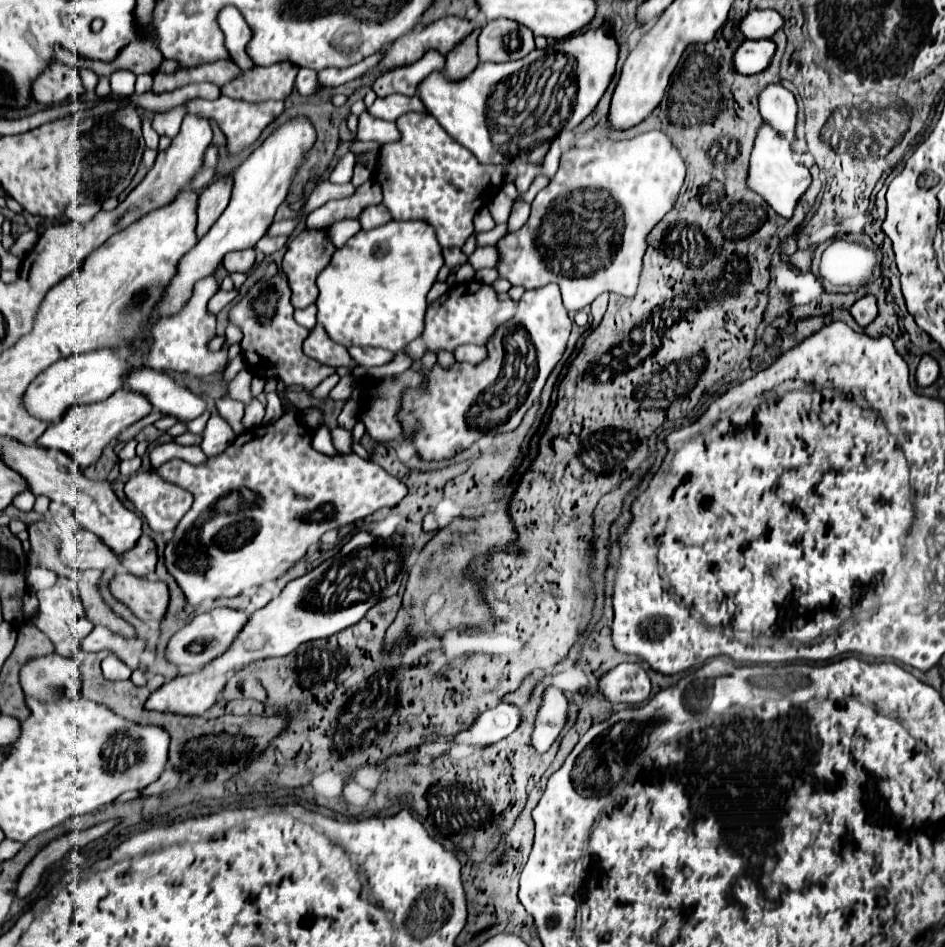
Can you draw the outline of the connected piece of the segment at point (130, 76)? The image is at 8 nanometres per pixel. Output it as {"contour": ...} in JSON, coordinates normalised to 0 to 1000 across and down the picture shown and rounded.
{"contour":[[[123,75],[116,81],[116,90],[119,90],[121,100],[129,100],[129,102],[142,100],[142,86],[144,86],[142,77],[138,77],[138,75]]]}

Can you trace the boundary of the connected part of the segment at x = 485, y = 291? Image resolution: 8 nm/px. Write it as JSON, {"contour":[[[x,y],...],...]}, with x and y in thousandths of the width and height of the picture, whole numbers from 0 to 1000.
{"contour":[[[506,297],[485,299],[474,305],[468,314],[463,314],[459,320],[451,326],[451,345],[447,356],[438,358],[428,366],[428,373],[436,381],[444,381],[451,371],[457,371],[463,375],[463,371],[476,371],[480,373],[487,364],[514,364],[525,347],[533,341],[538,341],[546,333],[546,320],[544,318],[529,318],[527,309],[519,301],[510,301]]]}

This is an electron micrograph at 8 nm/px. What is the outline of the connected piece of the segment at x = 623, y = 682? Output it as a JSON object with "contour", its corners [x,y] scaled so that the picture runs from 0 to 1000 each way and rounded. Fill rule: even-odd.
{"contour":[[[656,700],[635,717],[646,742],[681,742],[688,736],[688,715],[675,700]]]}

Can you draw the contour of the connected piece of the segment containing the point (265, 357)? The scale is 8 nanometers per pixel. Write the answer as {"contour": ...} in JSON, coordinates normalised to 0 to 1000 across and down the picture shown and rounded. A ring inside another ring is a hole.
{"contour":[[[294,288],[288,295],[275,295],[262,312],[243,328],[243,339],[252,343],[258,352],[256,375],[262,390],[269,396],[279,398],[298,398],[303,407],[320,407],[322,411],[334,411],[347,396],[353,394],[353,388],[341,385],[334,379],[326,379],[320,371],[320,362],[326,356],[326,347],[317,345],[311,339],[311,324],[307,320],[307,303],[301,288]]]}

